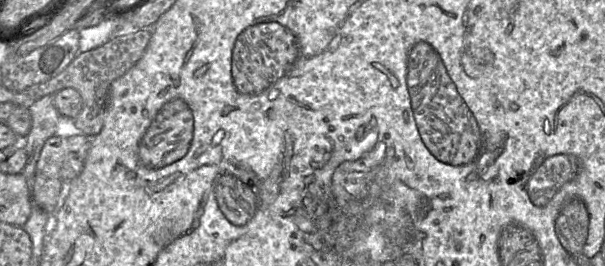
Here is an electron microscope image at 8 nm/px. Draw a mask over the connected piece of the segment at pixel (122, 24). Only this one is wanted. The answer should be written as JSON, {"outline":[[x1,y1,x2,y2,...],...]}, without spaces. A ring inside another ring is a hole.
{"outline":[[128,16,123,18,103,18,97,25,79,31,79,52,87,52,119,35,137,30,140,29,131,27]]}

